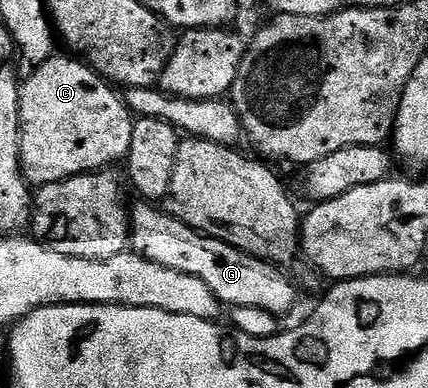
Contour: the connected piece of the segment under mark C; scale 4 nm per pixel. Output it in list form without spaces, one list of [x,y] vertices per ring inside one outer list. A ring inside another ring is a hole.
[[[54,56],[48,58],[39,69],[33,71],[21,82],[21,173],[24,174],[25,181],[33,188],[46,186],[76,174],[91,174],[95,170],[112,167],[114,165],[112,162],[117,162],[120,158],[121,162],[128,155],[131,148],[135,118],[134,115],[130,114],[129,107],[125,105],[122,95],[112,85],[107,84],[105,79],[98,76],[94,70],[90,69],[84,61],[78,60],[73,56],[68,57],[60,58],[60,56]]]

